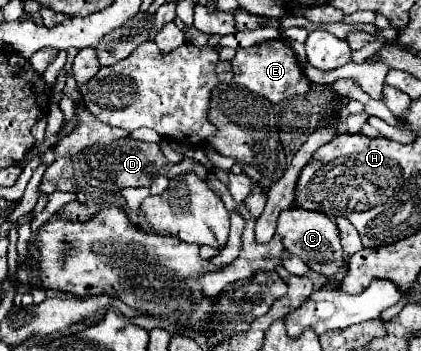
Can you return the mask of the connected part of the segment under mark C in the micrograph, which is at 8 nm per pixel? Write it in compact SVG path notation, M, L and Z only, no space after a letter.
M290 208L280 214L276 232L284 240L284 248L296 256L300 256L314 272L330 278L342 270L342 266L348 262L344 258L344 250L340 244L340 230L338 226L324 216L322 212L312 212L304 208Z

